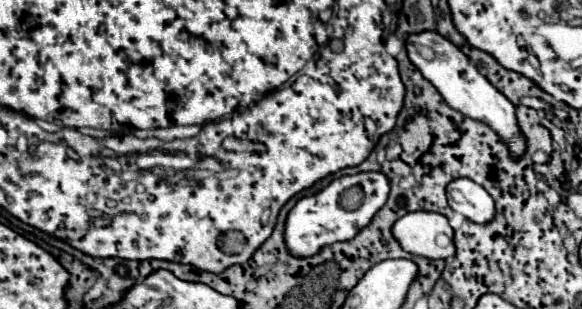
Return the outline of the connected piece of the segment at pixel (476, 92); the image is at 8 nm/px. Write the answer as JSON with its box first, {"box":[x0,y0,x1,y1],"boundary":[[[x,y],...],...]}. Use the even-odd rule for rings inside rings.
{"box":[406,31,524,157],"boundary":[[[438,31],[412,33],[406,37],[406,51],[410,63],[424,75],[424,79],[428,79],[438,89],[438,93],[452,109],[464,113],[470,119],[478,119],[490,125],[502,137],[502,141],[508,143],[512,155],[518,157],[524,153],[524,137],[518,131],[514,105],[480,73],[480,67],[474,65],[452,41],[442,37]]]}

